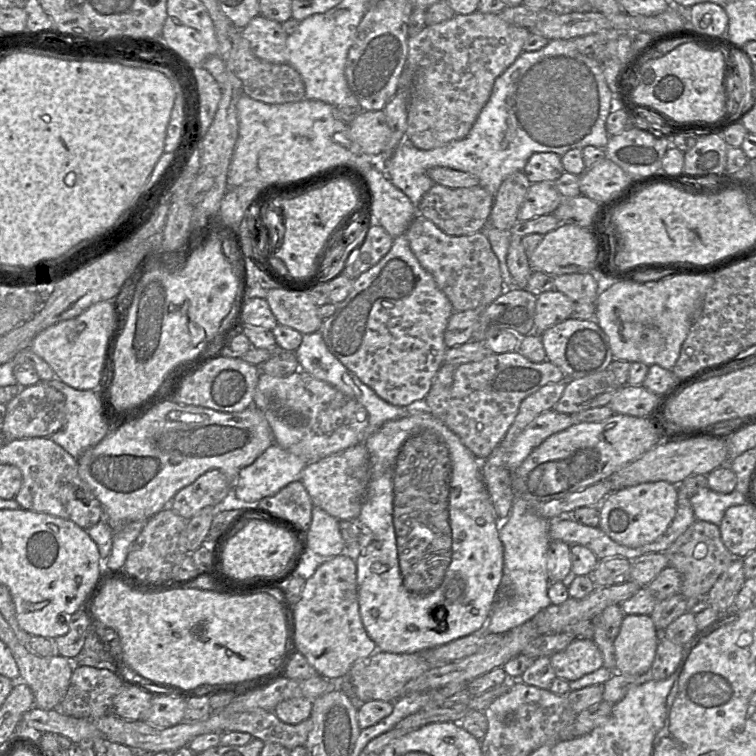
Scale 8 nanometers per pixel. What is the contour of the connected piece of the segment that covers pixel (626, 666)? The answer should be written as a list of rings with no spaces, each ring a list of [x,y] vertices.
[[[625,615],[619,634],[613,641],[615,671],[627,675],[643,675],[651,667],[658,646],[658,632],[650,615]]]

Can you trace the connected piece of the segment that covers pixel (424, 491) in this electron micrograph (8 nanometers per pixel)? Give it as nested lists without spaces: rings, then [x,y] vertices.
[[[417,412],[386,422],[364,442],[371,460],[371,477],[358,516],[360,553],[356,560],[360,616],[377,649],[390,653],[415,653],[435,648],[480,630],[488,621],[503,576],[503,545],[499,538],[500,521],[482,479],[481,461],[443,422],[427,412]]]

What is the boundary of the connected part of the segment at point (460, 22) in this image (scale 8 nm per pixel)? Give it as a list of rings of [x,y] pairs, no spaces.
[[[473,12],[455,14],[451,19],[426,27],[408,40],[406,66],[412,71],[412,86],[408,95],[408,116],[405,140],[421,150],[431,150],[465,138],[488,102],[494,82],[524,51],[531,32],[512,25],[498,13]]]

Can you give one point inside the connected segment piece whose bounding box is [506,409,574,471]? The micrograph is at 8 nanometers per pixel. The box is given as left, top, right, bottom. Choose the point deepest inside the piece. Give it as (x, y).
(548, 423)

